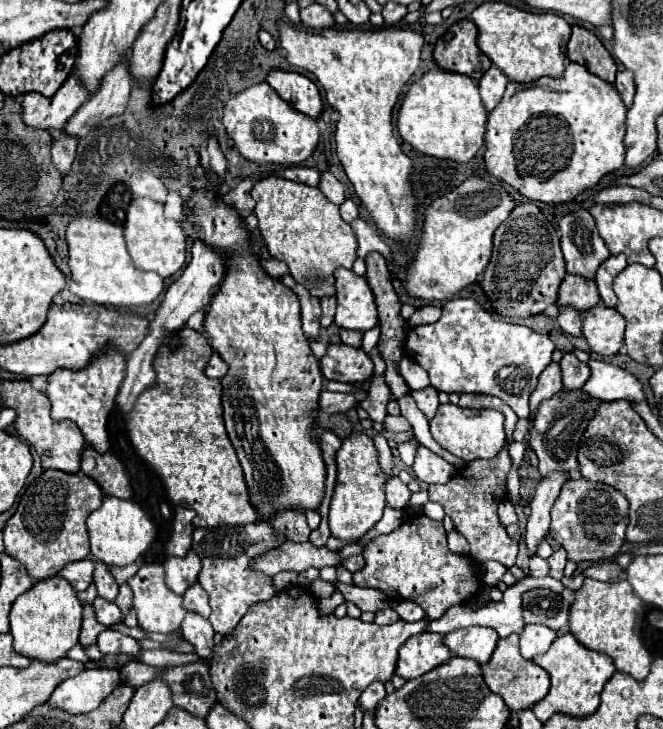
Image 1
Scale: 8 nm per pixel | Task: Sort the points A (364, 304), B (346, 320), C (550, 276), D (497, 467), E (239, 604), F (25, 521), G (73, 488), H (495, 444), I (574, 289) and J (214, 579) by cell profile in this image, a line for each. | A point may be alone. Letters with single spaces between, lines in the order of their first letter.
A B
C
D
E J
F G
H
I

